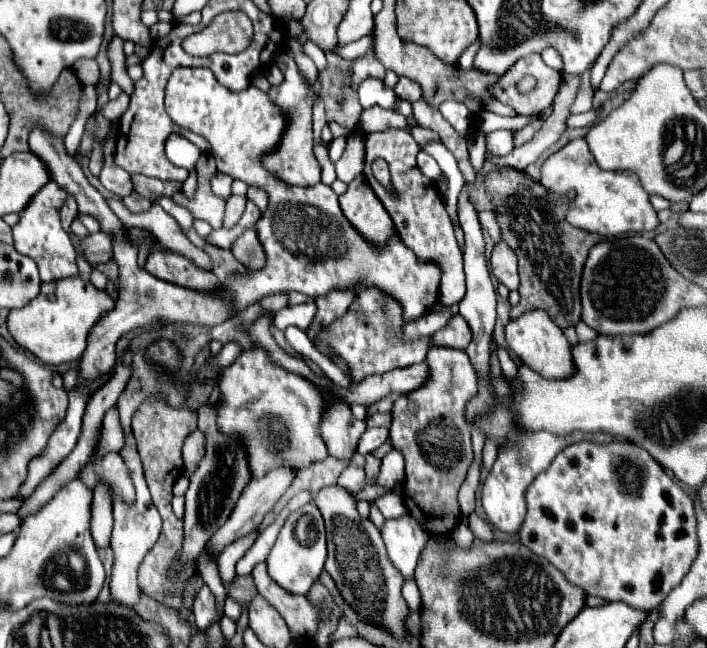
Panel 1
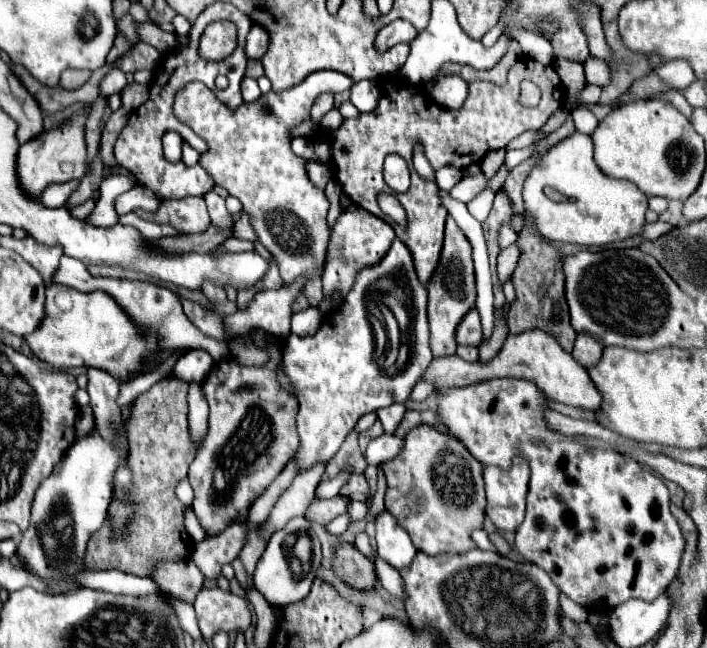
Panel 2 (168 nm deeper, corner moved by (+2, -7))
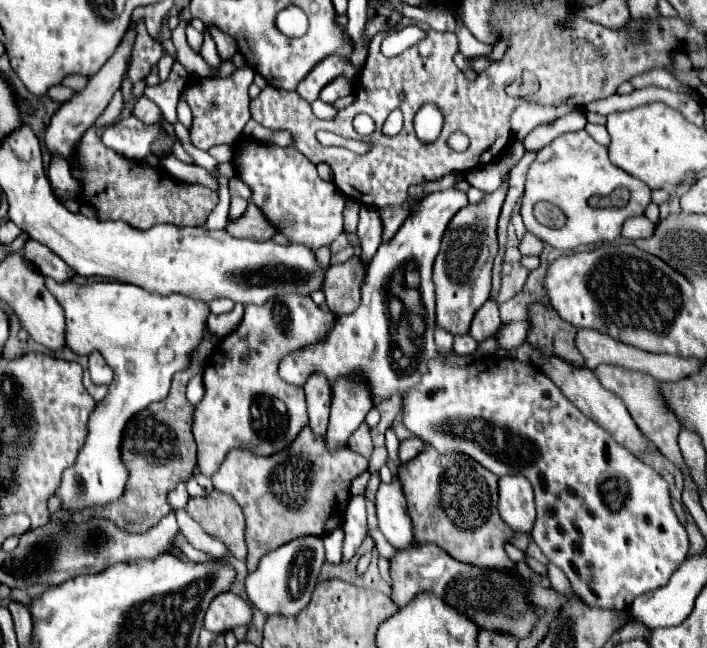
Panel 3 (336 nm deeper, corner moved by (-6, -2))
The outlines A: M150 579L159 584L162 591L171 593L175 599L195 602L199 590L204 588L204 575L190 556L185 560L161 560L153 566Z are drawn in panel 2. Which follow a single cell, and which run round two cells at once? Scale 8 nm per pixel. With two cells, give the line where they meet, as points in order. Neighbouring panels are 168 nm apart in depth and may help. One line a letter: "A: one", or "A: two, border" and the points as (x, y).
A: one

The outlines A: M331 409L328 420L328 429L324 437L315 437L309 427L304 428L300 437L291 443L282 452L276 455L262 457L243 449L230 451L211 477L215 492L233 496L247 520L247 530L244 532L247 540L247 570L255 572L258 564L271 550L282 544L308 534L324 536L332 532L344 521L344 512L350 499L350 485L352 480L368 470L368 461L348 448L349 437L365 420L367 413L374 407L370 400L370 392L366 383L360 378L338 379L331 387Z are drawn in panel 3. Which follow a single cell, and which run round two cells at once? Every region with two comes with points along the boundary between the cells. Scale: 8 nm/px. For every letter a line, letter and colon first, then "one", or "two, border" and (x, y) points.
A: two, border (324, 437), (324, 445), (330, 452), (333, 452), (342, 445), (347, 445)

